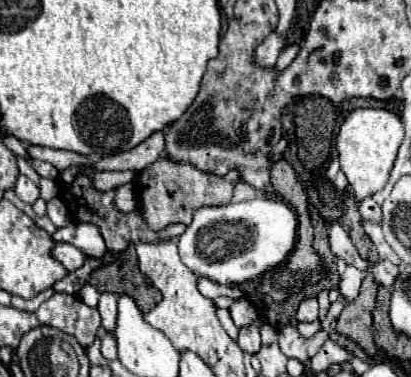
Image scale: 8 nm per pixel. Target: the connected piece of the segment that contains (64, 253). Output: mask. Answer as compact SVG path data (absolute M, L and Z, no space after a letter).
M56 244L52 254L54 254L54 258L58 258L64 264L64 268L68 272L78 270L86 262L86 254L78 248L74 248L72 244Z

